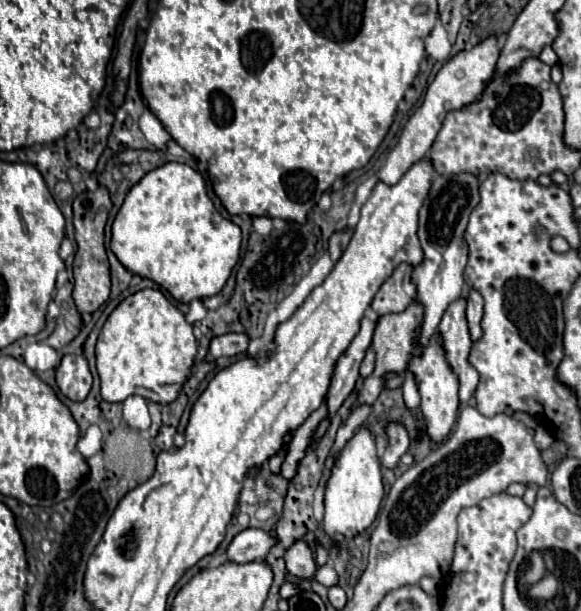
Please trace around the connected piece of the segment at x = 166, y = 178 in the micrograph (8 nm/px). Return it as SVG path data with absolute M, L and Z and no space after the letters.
M177 161L149 171L139 183L135 183L129 189L111 227L111 251L125 265L125 269L137 273L139 277L155 281L173 299L183 303L217 295L239 259L239 249L241 229L229 219L221 217L221 213L215 209L213 201L207 197L201 173Z

